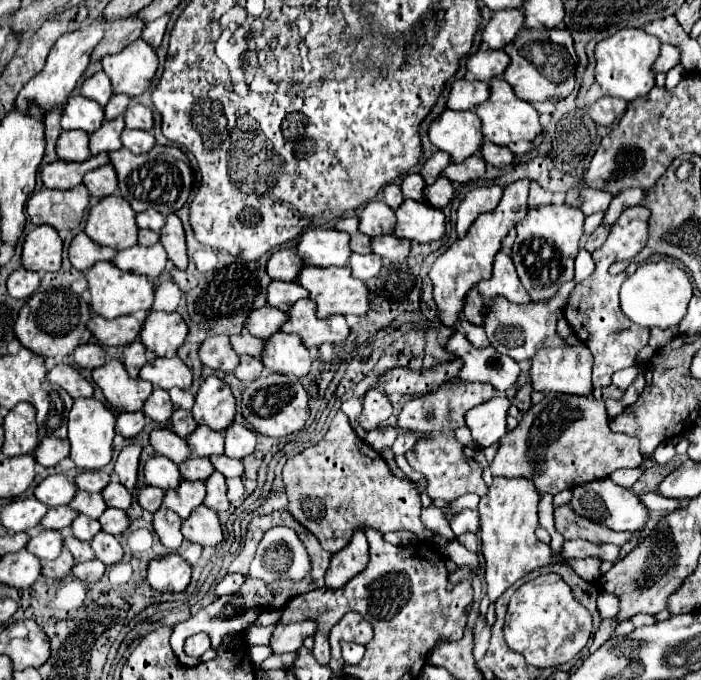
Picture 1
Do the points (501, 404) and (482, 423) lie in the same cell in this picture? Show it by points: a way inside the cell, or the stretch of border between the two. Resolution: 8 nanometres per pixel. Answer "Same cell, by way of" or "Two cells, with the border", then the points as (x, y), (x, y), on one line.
Same cell, by way of (488, 410)

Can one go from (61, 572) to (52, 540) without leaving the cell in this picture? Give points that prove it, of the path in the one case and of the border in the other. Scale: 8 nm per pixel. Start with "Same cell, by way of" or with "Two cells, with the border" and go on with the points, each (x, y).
Two cells, with the border (42, 563), (54, 560), (56, 557), (59, 557), (59, 554), (62, 552), (62, 549), (64, 547)

